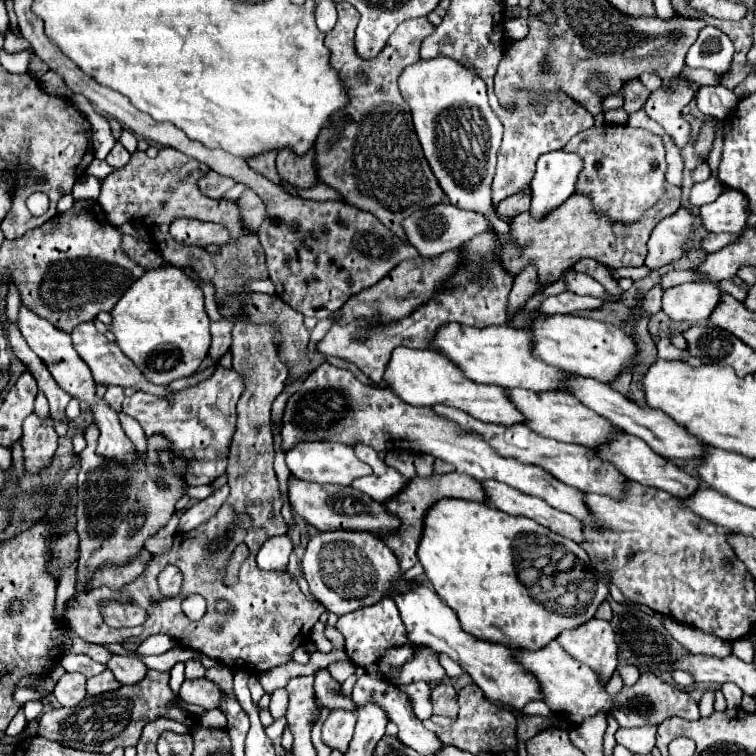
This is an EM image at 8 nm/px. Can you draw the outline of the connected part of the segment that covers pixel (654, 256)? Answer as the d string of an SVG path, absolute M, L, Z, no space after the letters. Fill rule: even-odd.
M680 208L672 218L656 224L650 240L648 240L648 256L644 266L650 270L660 270L666 264L676 262L684 254L684 242L692 234L692 214Z

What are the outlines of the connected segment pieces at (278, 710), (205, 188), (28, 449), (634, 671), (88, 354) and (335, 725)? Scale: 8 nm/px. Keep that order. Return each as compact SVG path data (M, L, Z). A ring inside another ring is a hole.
M278 688L272 692L272 700L270 700L270 714L274 718L282 718L286 714L286 706L288 706L288 692L286 688Z
M212 170L198 180L200 192L202 192L204 196L208 196L208 198L222 198L222 194L224 194L228 188L232 188L234 184L236 184L236 182L232 182L232 178L224 178L224 176L220 176L220 174L212 172Z
M34 414L24 420L22 434L22 450L24 450L24 466L30 474L38 474L48 468L58 446L58 434L54 432L52 420L40 422Z
M620 662L618 668L616 668L616 672L618 672L620 678L624 680L624 684L634 684L634 682L640 678L638 668L632 666L632 664L628 664L628 662Z
M82 322L80 326L76 326L76 330L72 330L72 340L74 340L74 348L80 354L80 358L88 364L88 368L92 370L92 376L96 378L96 384L106 384L106 386L122 386L122 388L136 388L140 392L146 394L154 394L156 398L170 398L172 392L166 386L156 386L150 380L146 380L146 376L134 366L134 362L114 344L108 342L104 334L100 334L94 326L94 322Z
M334 710L322 724L322 742L338 750L342 754L348 752L348 744L352 740L352 730L356 726L356 716L348 714L346 710Z

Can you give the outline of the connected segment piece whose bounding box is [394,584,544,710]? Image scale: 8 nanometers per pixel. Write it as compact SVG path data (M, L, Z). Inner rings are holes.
M414 584L414 588L408 594L396 594L394 600L398 604L410 642L420 642L432 646L432 650L436 652L446 652L456 664L462 666L464 672L470 674L470 678L476 682L476 686L480 686L486 698L510 704L516 710L524 708L532 700L544 700L538 680L516 660L512 650L500 644L476 642L476 638L468 638L468 634L460 630L460 622L456 614L450 610L450 606L446 606L438 598L438 594L432 592L432 588L428 588L426 584Z

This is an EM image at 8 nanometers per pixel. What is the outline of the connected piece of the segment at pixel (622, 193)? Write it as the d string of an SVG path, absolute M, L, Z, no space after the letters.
M592 126L584 134L576 134L564 150L572 150L584 158L584 170L580 172L576 190L590 194L598 212L608 214L618 222L636 222L644 210L652 208L660 194L664 194L666 152L660 136L632 126Z

